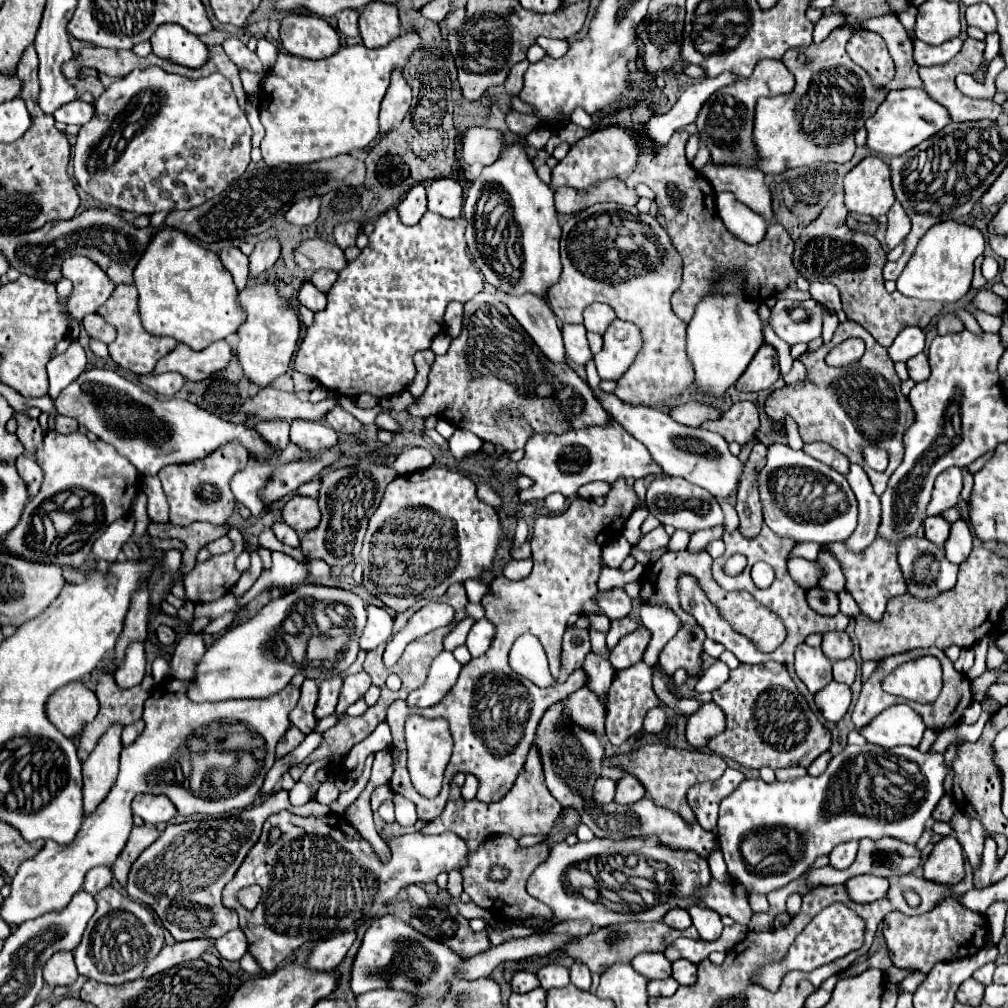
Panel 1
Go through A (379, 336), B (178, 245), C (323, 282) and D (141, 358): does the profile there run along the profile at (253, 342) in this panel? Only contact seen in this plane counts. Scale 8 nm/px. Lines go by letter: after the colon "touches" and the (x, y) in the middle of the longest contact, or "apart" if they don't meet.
A: touches (296, 349)
B: touches (241, 310)
C: apart
D: apart

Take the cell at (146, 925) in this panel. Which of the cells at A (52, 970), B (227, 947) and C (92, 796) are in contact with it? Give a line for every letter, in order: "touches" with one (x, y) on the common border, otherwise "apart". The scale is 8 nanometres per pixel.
A: touches (75, 963)
B: apart
C: apart

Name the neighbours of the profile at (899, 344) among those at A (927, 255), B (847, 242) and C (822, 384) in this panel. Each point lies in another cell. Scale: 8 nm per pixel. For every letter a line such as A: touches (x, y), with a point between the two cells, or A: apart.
A: apart
B: touches (903, 329)
C: touches (888, 356)

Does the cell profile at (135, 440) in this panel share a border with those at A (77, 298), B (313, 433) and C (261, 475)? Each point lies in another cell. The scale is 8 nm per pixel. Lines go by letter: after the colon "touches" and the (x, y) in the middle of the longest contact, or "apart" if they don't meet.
A: apart
B: touches (304, 448)
C: touches (262, 464)

